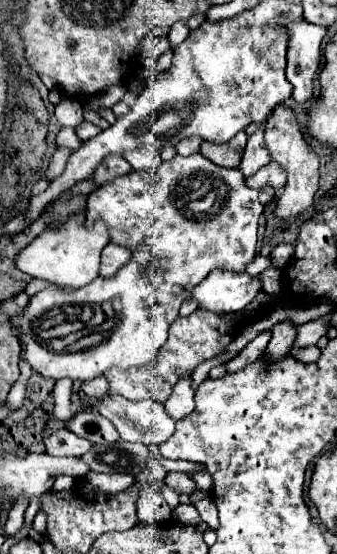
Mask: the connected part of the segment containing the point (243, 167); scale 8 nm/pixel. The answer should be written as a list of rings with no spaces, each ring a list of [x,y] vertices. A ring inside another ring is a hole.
[[[258,125],[256,133],[248,137],[248,145],[244,149],[242,163],[238,169],[244,173],[244,177],[252,177],[260,167],[268,165],[268,161],[270,161],[270,155],[264,145],[264,127]]]

